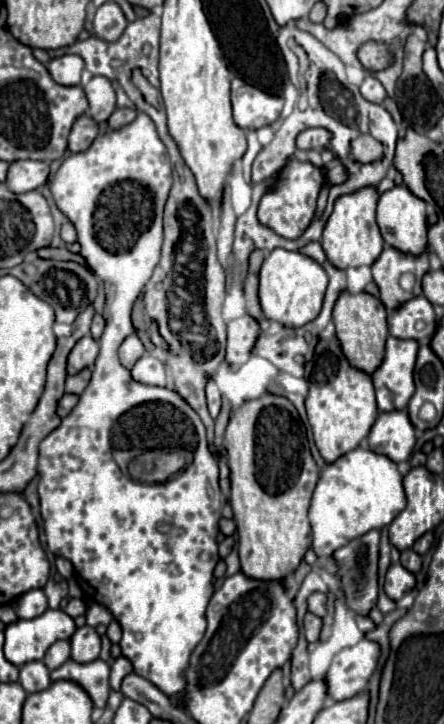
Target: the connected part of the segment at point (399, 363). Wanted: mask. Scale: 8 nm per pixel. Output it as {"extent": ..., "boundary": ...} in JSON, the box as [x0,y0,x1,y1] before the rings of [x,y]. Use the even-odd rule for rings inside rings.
{"extent":[372,336,418,410],"boundary":[[[388,336],[386,356],[382,366],[374,372],[372,382],[376,388],[378,410],[406,410],[408,400],[414,394],[414,364],[416,364],[418,342],[400,340]]]}

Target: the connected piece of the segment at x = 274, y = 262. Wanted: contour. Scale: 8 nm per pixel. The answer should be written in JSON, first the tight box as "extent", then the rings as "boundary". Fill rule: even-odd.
{"extent":[260,248,328,328],"boundary":[[[282,248],[272,250],[260,268],[260,306],[268,320],[280,322],[286,328],[298,328],[312,322],[322,308],[328,276],[314,260],[300,252],[288,252]]]}

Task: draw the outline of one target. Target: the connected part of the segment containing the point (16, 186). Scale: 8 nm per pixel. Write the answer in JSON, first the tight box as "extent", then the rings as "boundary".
{"extent":[6,160,50,194],"boundary":[[[16,160],[8,168],[8,178],[6,186],[10,192],[22,194],[40,188],[46,178],[48,178],[50,166],[46,162],[36,162],[36,160]]]}

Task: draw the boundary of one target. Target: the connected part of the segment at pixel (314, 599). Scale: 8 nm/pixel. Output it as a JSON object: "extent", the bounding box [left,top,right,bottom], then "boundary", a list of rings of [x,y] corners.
{"extent":[308,594,326,616],"boundary":[[[312,594],[308,598],[308,612],[316,614],[316,616],[324,616],[326,614],[326,594]]]}

